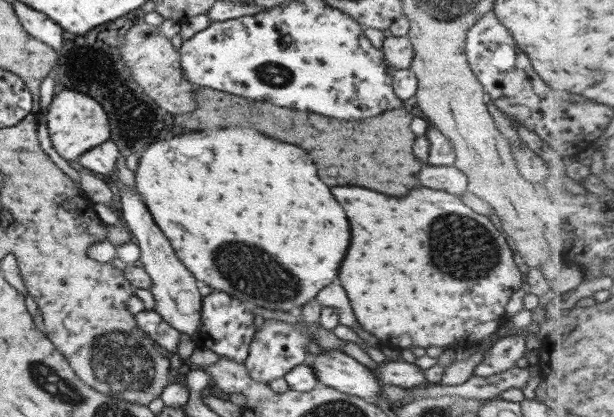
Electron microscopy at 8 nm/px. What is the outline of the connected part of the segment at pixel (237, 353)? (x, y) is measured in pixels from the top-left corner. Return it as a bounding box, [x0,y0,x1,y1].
[198,291,256,362]

